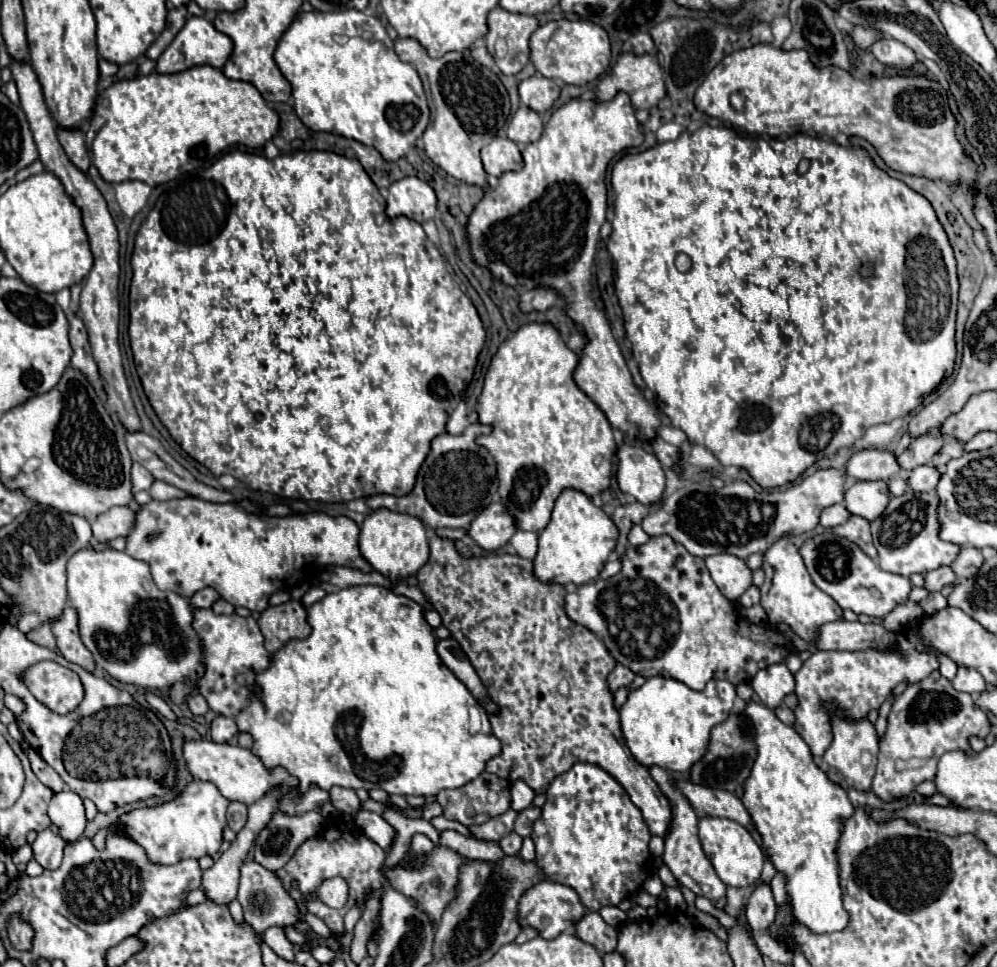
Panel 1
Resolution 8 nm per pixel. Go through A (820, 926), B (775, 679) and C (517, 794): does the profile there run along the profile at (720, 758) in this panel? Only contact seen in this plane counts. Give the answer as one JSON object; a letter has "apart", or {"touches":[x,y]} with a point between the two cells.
{"A":{"touches":[754,758]},"B":"apart","C":"apart"}

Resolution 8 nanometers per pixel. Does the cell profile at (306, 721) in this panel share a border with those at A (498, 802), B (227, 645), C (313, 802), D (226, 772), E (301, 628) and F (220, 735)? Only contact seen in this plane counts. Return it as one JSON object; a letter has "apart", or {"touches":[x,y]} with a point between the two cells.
{"A":{"touches":[461,785]},"B":{"touches":[263,669]},"C":{"touches":[314,785]},"D":{"touches":[277,767]},"E":{"touches":[298,638]},"F":{"touches":[236,724]}}

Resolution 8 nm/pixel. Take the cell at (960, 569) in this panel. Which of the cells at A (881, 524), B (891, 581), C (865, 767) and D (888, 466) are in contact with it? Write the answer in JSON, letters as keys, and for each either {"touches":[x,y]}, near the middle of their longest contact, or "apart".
{"A":{"touches":[956,556]},"B":"apart","C":"apart","D":"apart"}

